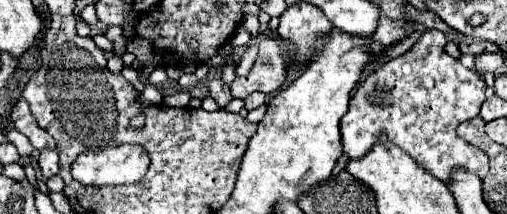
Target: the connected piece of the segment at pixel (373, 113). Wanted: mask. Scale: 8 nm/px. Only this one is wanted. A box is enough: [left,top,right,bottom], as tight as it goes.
[340,29,488,181]

